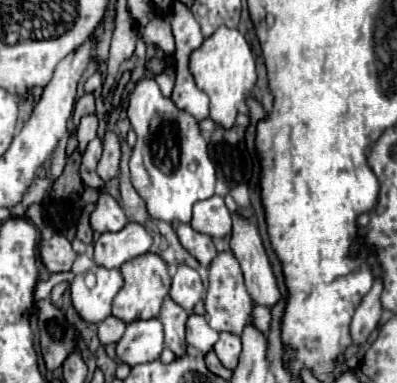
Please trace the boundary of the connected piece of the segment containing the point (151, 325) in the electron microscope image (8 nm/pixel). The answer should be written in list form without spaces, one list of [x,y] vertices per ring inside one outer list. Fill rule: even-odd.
[[[157,318],[129,322],[123,338],[117,342],[117,356],[129,366],[157,360],[161,350],[163,324]]]

